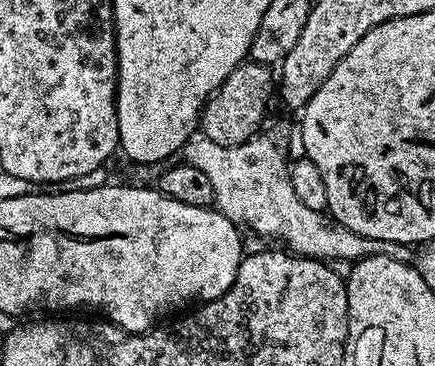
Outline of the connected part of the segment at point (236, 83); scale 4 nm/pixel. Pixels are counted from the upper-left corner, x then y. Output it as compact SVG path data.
M254 61L240 63L237 69L233 69L233 73L229 73L229 77L225 77L225 81L203 107L198 125L202 138L226 147L236 147L249 141L264 126L263 118L267 115L267 106L271 103L271 95L273 99L276 91L270 66Z

